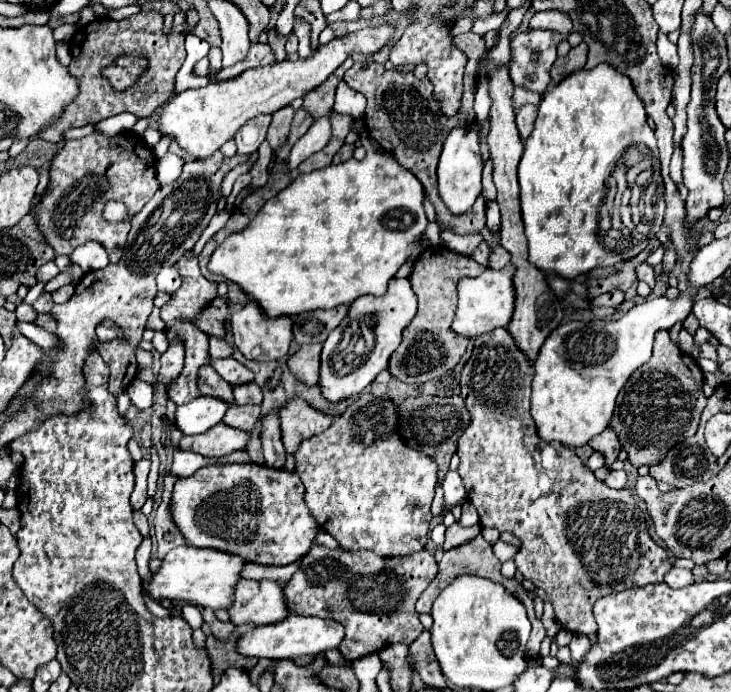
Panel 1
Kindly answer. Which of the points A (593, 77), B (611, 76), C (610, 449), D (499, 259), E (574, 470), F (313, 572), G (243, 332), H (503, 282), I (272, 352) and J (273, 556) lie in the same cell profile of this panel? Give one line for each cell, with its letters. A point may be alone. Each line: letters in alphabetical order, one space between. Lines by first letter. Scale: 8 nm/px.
A B
C
D
E
F
G I
H
J

